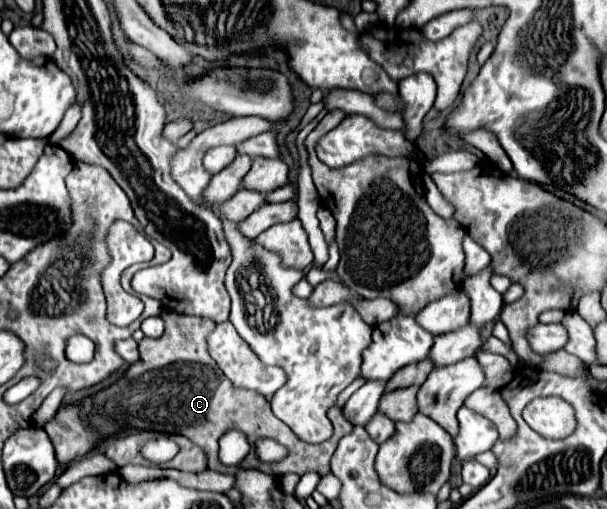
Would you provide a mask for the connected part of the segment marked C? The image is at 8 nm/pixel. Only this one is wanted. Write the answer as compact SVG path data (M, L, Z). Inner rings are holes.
M162 311L162 319L166 323L164 335L158 339L144 337L138 343L140 359L134 365L130 365L126 373L120 379L116 379L116 383L86 395L78 403L60 405L56 415L50 421L46 421L44 429L56 449L58 463L70 463L78 457L84 457L88 451L98 447L98 443L114 439L122 431L138 429L138 431L160 431L170 435L184 435L206 453L208 469L234 475L238 467L226 467L218 459L218 439L226 431L236 429L248 437L248 443L252 447L252 451L242 461L244 469L260 469L268 475L276 473L276 477L280 477L282 473L304 475L312 471L324 477L330 473L330 457L334 455L338 441L354 429L342 417L340 409L330 409L328 413L328 419L334 425L334 435L328 441L320 445L310 445L298 439L270 411L270 403L264 399L264 395L250 389L236 389L218 369L214 359L208 355L208 343L206 343L208 335L216 327L212 319L186 317L174 311ZM92 403L94 403L94 413L84 423L80 417L82 405L92 407ZM256 437L276 439L278 443L290 449L290 455L278 463L262 463L254 455Z

